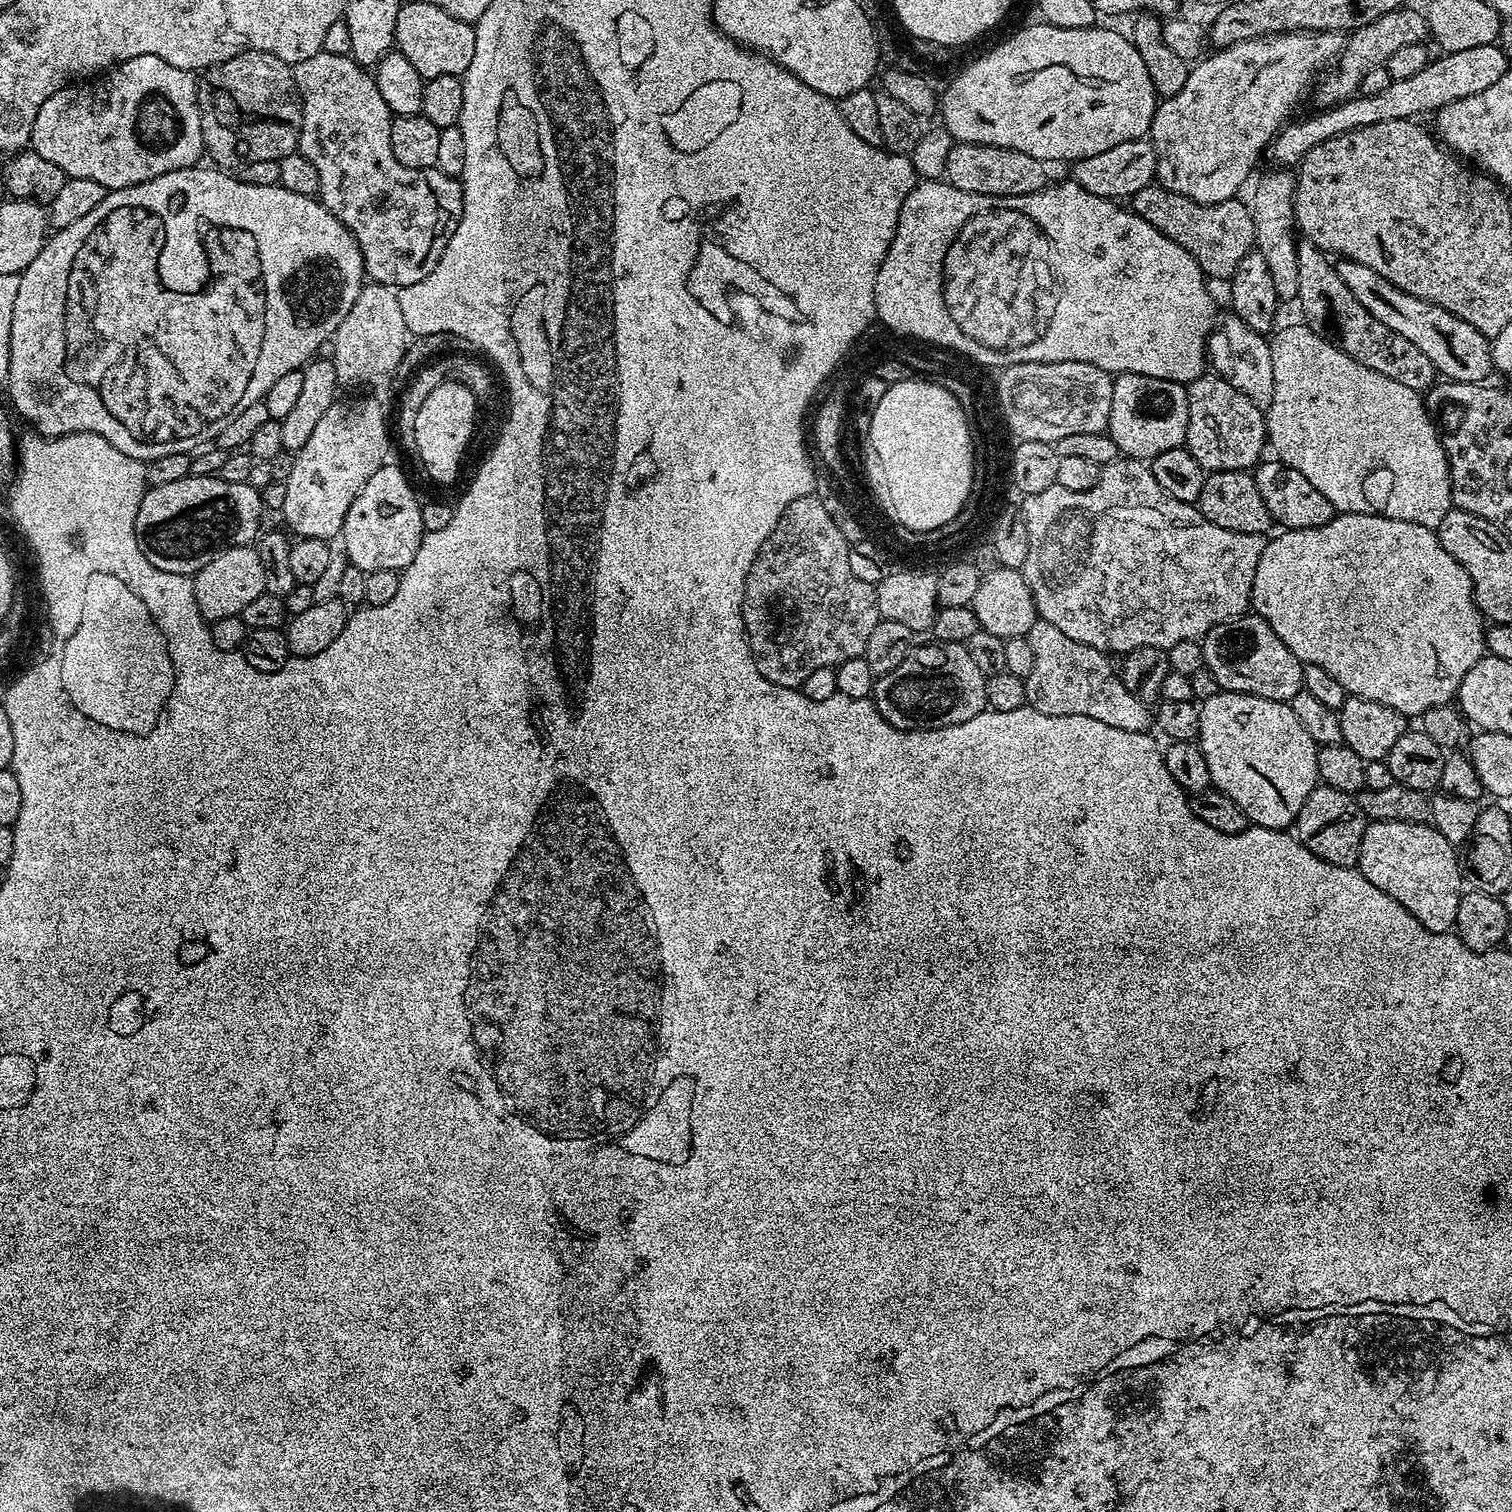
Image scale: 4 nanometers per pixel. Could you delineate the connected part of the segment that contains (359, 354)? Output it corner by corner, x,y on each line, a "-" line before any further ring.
365,283
358,298
354,298
354,306
350,306
350,312
346,314
346,318
342,318
335,336
330,341
330,359
338,374
338,382
345,389
356,388
359,384
376,384
379,380
394,375
396,367
403,362
404,355
408,352
408,340
410,341
410,333
402,319
402,306
398,306
397,289
385,284

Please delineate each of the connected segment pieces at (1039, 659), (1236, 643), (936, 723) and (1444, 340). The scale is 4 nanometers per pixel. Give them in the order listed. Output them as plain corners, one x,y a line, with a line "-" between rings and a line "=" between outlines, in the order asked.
1039,618
1030,626
1027,638
1034,653
1034,666
1024,679
1027,707
1047,716
1094,718
1106,722
1106,726
1118,726
1118,730
1149,731
1148,723
1150,726
1154,720
1149,705
1126,690
1121,673
1112,669
1108,661
1111,659
1105,653
1094,646
1074,642
1074,638
1062,634
1058,626
1050,626
1050,622
=
1245,614
1235,616
1226,622
1218,622
1202,637
1204,668
1214,674
1221,690
1254,694
1258,698
1290,702
1304,686
1304,665
1270,630
1270,626
1260,616
=
931,642
913,647
907,658
899,664
892,672
879,677
876,687
873,688
871,699
876,708
880,711
880,716
890,722
890,726
895,728
945,728
954,726
962,722
970,722
978,713
988,708
986,702
986,678
982,670
978,670
978,665
974,663
974,658
970,658
970,650
967,644
958,642
=
1340,258
1335,261
1342,282
1346,282
1346,290
1382,322
1382,326
1390,326
1394,334
1402,334
1409,342
1414,342
1430,362
1434,362
1437,373
1445,381
1458,384
1483,384
1494,372
1492,363
1492,346
1489,337
1484,336
1470,322
1462,322
1450,310
1446,310
1430,301
1419,300
1414,294
1404,293
1398,286
1391,284
1386,278
1372,270
1362,262

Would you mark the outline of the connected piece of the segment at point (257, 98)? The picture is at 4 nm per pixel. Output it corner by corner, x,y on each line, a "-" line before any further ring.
243,52
207,69
196,86
196,105
202,118
204,150
209,160
221,170
238,170
250,162
280,161
297,151
302,130
302,102
293,65
274,58
269,52

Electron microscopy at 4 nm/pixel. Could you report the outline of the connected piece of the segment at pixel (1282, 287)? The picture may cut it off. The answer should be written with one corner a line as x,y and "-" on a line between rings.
1288,170
1276,171
1280,172
1268,172
1257,182
1256,189
1252,192
1250,209
1253,218
1255,247
1262,254
1262,258
1266,258
1266,266
1270,266
1270,279
1274,281
1276,299
1280,302
1284,302
1284,300
1292,302
1296,300
1298,294
1298,254
1296,253
1298,236
1294,231
1297,227
1295,218
1296,176

